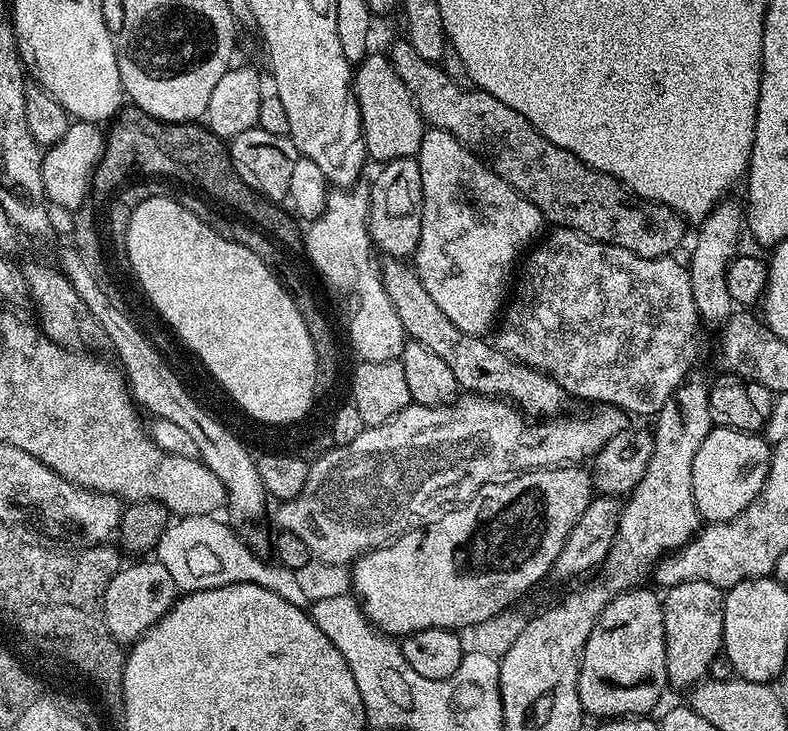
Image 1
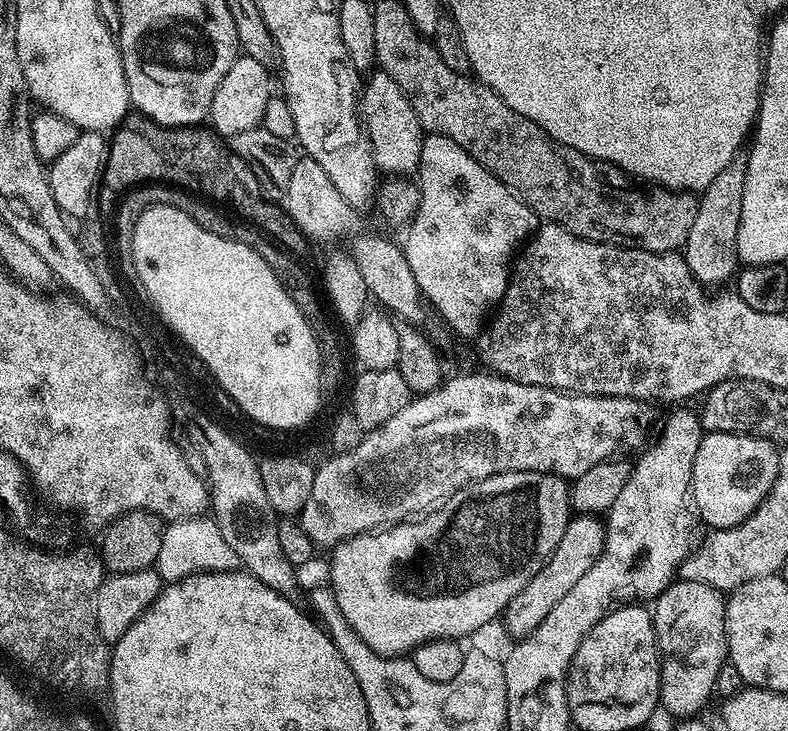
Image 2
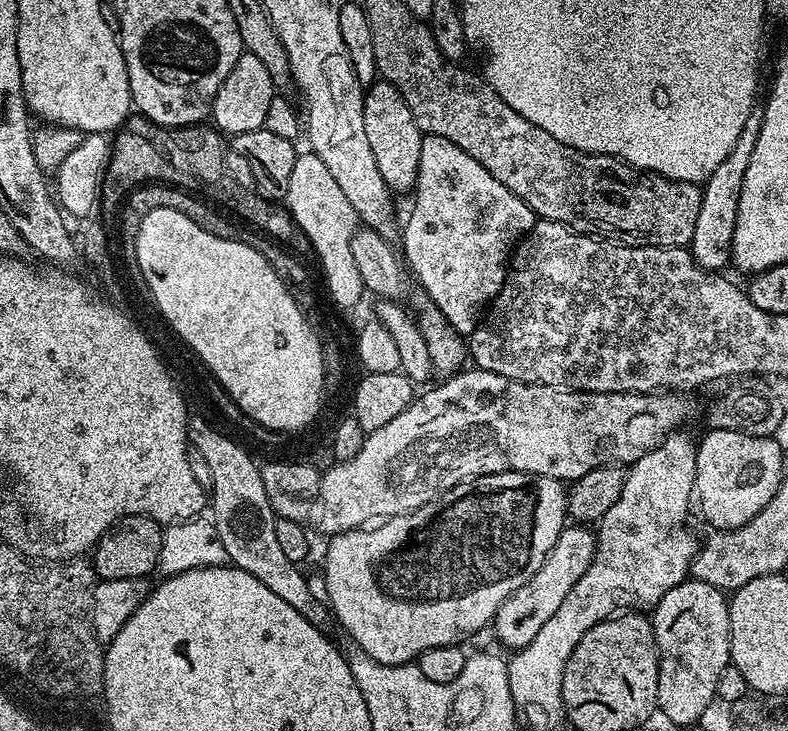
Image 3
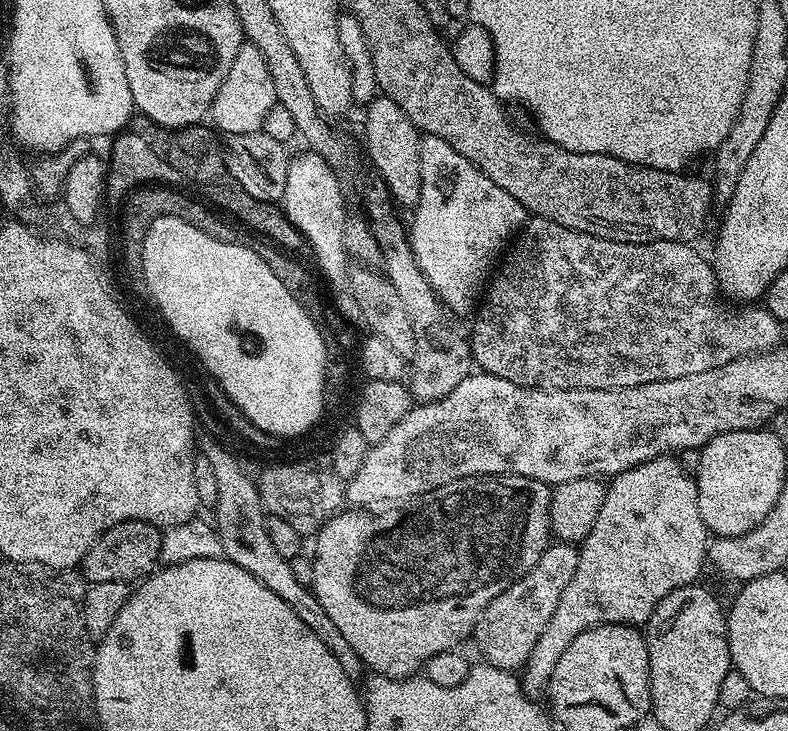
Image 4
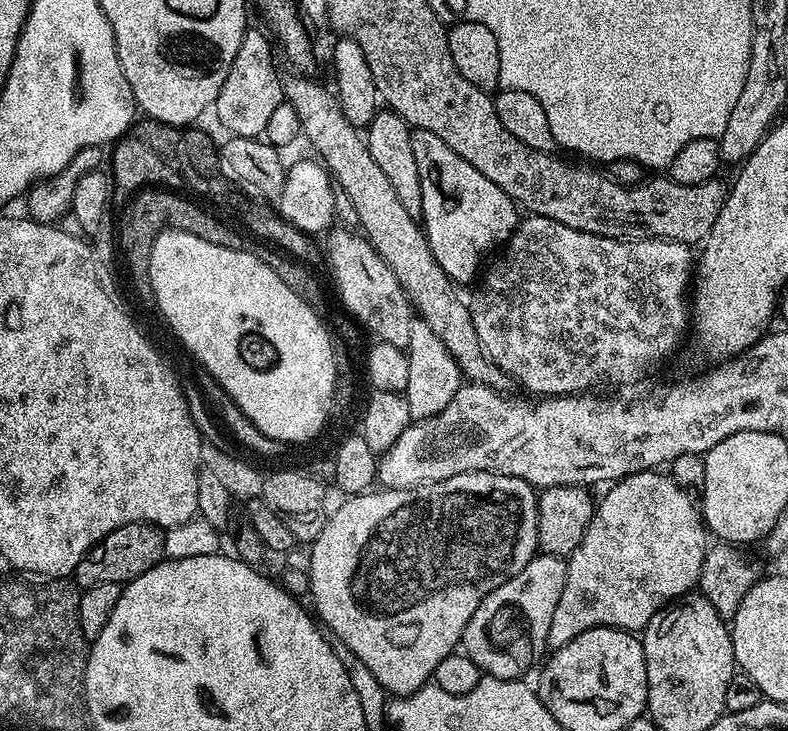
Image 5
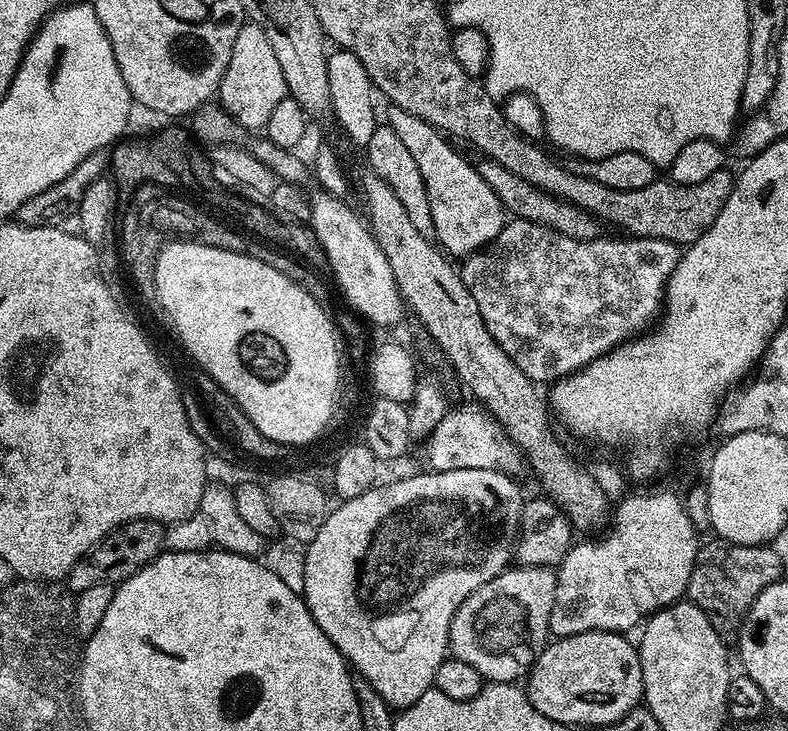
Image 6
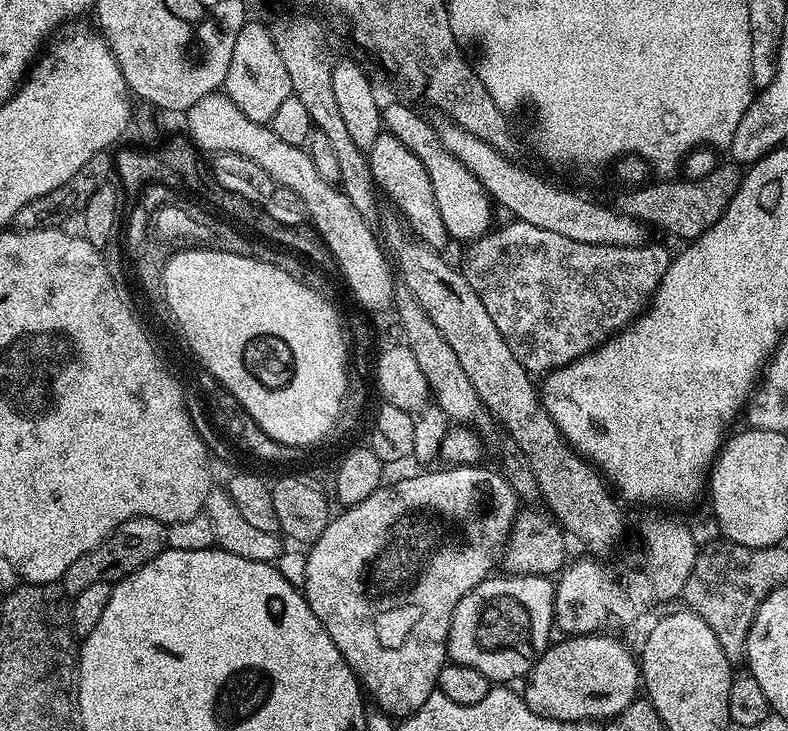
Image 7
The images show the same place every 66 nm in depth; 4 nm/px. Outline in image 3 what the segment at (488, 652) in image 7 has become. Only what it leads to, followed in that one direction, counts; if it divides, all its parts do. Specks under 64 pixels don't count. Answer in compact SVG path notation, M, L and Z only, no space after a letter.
M572 522L560 531L558 542L554 542L554 550L550 550L546 562L542 562L540 569L525 584L518 586L518 590L514 590L514 594L510 594L510 598L506 598L506 602L502 602L496 611L496 636L508 650L525 648L538 635L538 630L542 630L558 606L562 606L566 594L574 590L574 582L578 582L578 578L590 570L595 553L596 532L591 527Z

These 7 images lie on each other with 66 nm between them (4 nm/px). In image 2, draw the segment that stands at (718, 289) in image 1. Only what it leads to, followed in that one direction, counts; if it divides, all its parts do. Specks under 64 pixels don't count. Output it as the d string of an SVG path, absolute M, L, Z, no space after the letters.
M747 155L736 156L730 166L726 166L726 170L722 170L722 174L718 174L718 178L714 178L714 182L710 182L710 186L699 193L694 226L690 226L682 255L692 276L702 286L724 284L727 280L729 283L738 271L741 263L738 254L738 226L742 222L742 194L746 191L747 169Z

